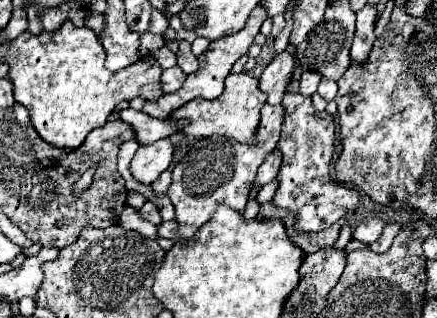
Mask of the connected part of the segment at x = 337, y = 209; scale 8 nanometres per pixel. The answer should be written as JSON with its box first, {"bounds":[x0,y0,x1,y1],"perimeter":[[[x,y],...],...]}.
{"bounds":[271,91,359,233],"perimeter":[[[287,91],[281,105],[285,107],[285,117],[281,137],[277,141],[277,151],[281,151],[283,163],[277,175],[279,187],[271,203],[295,215],[295,231],[319,233],[331,227],[341,217],[345,217],[347,213],[355,211],[359,205],[359,193],[351,187],[335,183],[329,175],[335,139],[333,117],[327,111],[315,111],[311,97],[303,97],[299,93]]]}

